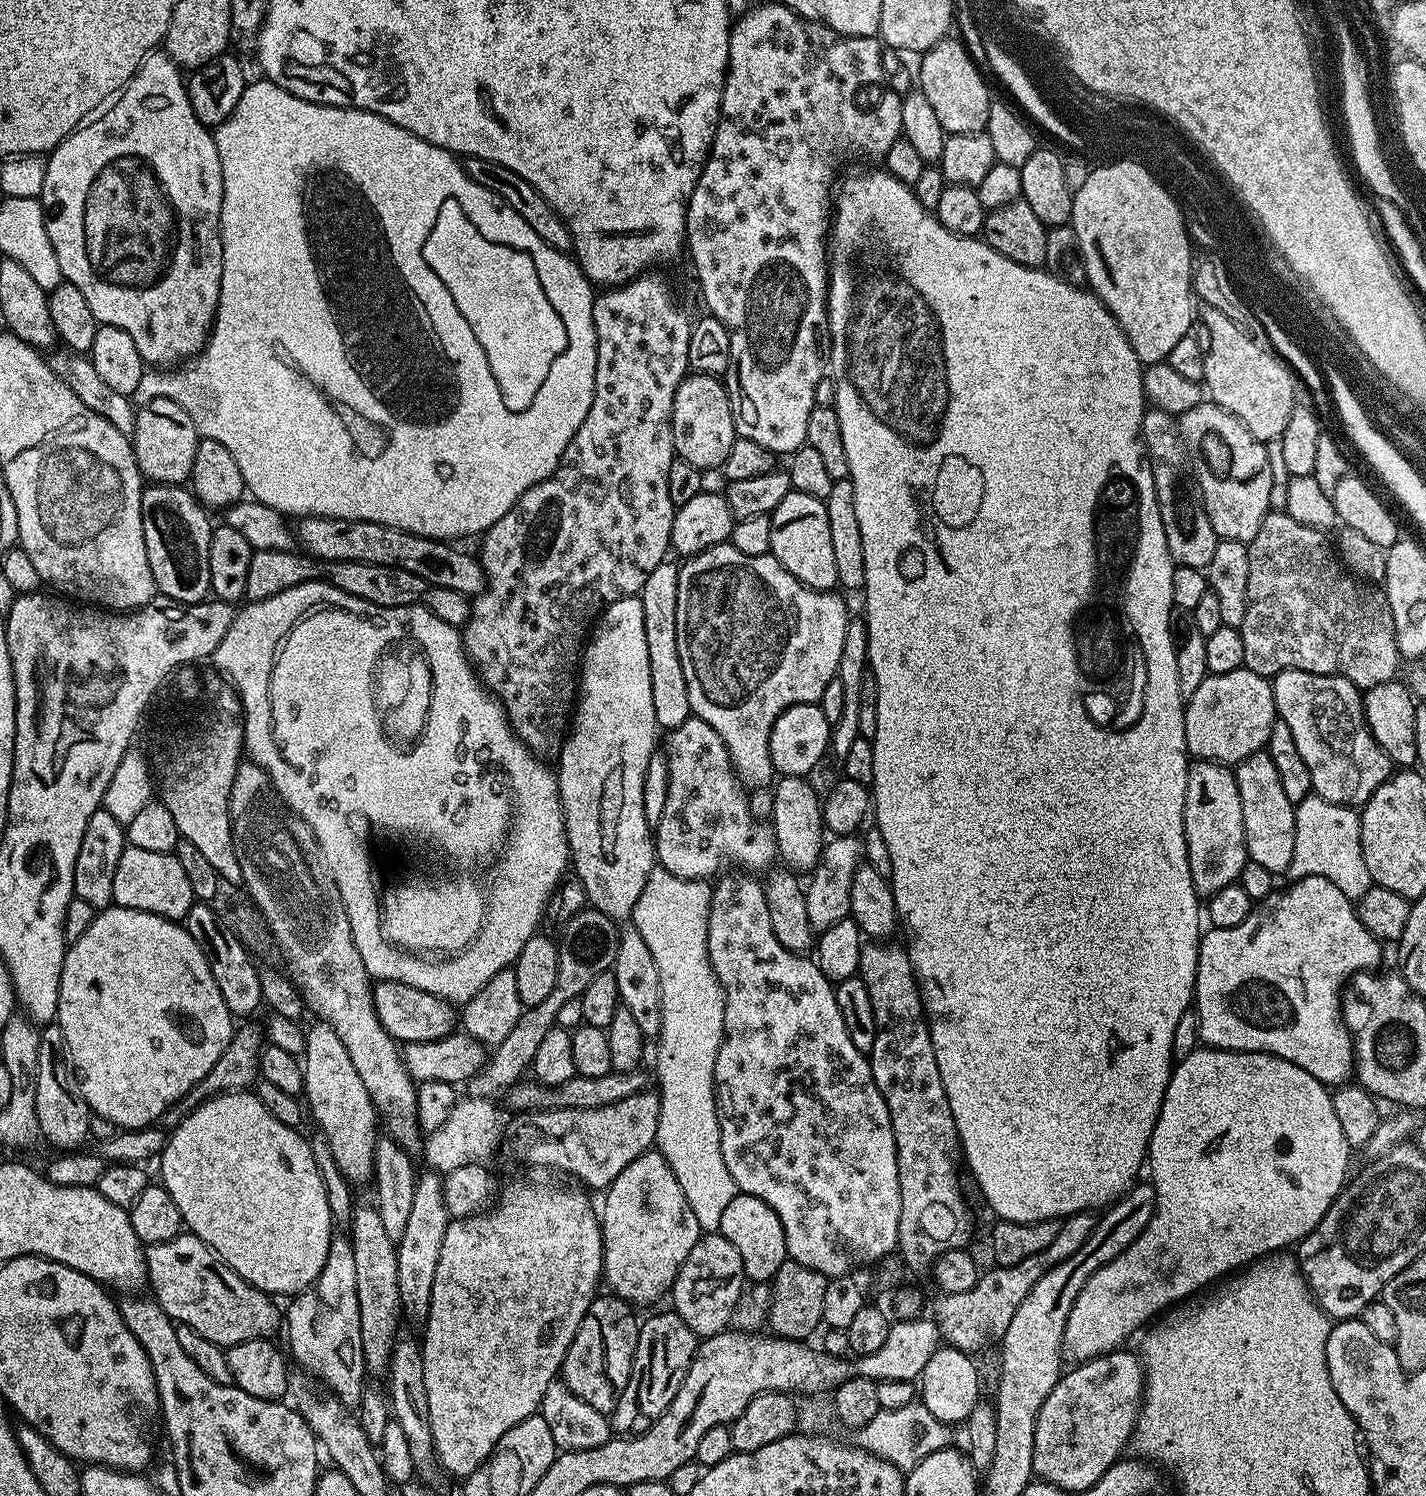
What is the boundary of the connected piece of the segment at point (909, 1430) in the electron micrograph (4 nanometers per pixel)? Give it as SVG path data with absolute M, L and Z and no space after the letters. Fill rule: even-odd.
M913 1402L898 1410L881 1410L870 1418L870 1422L866 1422L866 1426L859 1428L855 1436L855 1443L859 1447L901 1470L918 1466L922 1458L949 1447L954 1440L953 1429L934 1418L934 1414L930 1414L922 1402Z

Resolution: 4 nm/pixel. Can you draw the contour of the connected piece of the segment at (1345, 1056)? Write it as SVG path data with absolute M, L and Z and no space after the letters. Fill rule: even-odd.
M1303 877L1291 881L1290 887L1292 888L1286 889L1285 892L1271 891L1255 905L1254 911L1248 915L1246 922L1238 922L1238 926L1233 928L1209 927L1201 935L1194 993L1194 1011L1200 1023L1200 1039L1209 1048L1221 1048L1231 1052L1268 1052L1272 1056L1286 1058L1294 1062L1294 1066L1302 1066L1306 1074L1318 1078L1318 1082L1322 1082L1325 1086L1339 1086L1354 1072L1354 1036L1351 1031L1348 1033L1348 1028L1344 1025L1344 1016L1340 1013L1340 991L1355 972L1360 972L1363 968L1379 969L1376 967L1380 964L1382 944L1370 934L1370 930L1366 930L1366 926L1362 926L1360 917L1356 915L1353 901L1326 878Z

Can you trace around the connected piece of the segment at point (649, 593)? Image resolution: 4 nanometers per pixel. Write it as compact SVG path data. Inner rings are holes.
M665 562L654 566L646 586L638 593L642 602L642 623L646 625L646 651L650 653L650 695L657 710L680 708L672 716L673 725L692 715L690 694L686 690L686 674L682 674L682 658L678 658L678 574L679 567Z

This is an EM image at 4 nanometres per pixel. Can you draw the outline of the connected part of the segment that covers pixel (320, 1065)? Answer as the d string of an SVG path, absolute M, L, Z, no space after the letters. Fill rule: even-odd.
M316 1022L311 1029L307 1029L304 1038L304 1055L302 1057L304 1066L304 1091L303 1099L306 1101L307 1111L316 1119L316 1124L320 1127L319 1135L328 1143L330 1154L338 1166L338 1170L353 1185L359 1186L373 1179L374 1158L376 1157L376 1124L378 1125L378 1113L366 1086L362 1086L362 1078L358 1078L358 1070L354 1070L354 1062L350 1062L350 1053L346 1051L346 1046L342 1046L342 1038L334 1034L334 1030L329 1024Z

